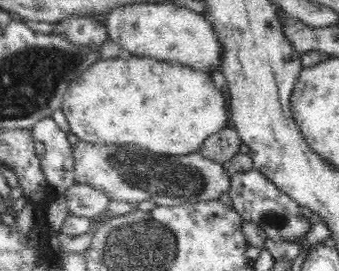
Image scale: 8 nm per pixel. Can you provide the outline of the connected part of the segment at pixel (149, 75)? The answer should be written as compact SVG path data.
M127 55L118 59L98 60L79 80L67 87L62 111L70 132L81 142L91 144L135 145L154 153L185 155L198 151L201 144L230 125L227 104L212 76L179 63L169 63L148 57Z

